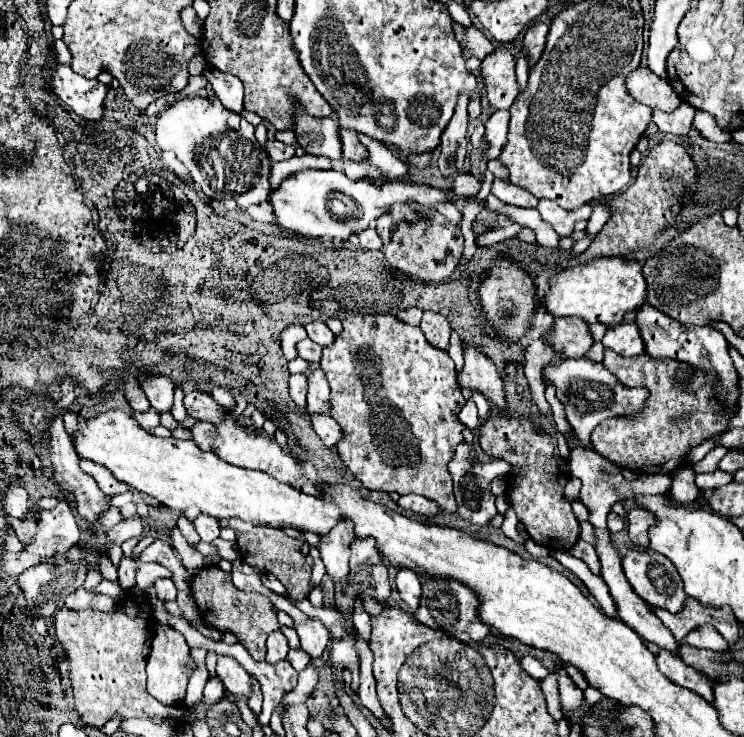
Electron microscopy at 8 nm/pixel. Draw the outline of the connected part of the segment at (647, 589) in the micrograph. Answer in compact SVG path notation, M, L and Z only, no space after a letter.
M630 549L624 557L622 557L622 567L624 567L624 575L630 581L632 589L650 605L668 609L670 613L678 613L686 601L686 593L680 581L680 575L676 573L672 561L668 561L668 557L656 553L656 551L644 551L644 549Z

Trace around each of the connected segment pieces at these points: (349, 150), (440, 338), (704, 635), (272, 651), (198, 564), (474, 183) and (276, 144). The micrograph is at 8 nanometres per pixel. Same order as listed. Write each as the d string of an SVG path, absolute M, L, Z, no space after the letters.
M342 129L340 131L340 137L342 137L342 145L344 145L344 157L346 159L352 159L352 161L364 161L368 157L368 151L366 147L358 141L356 133L352 129Z
M426 311L420 323L420 329L424 331L424 335L428 337L428 341L438 347L438 349L446 349L448 347L448 339L450 339L450 323L444 315L434 313L434 311Z
M700 625L696 629L692 629L684 641L688 639L688 645L698 647L698 649L714 649L714 651L728 651L728 641L724 641L724 637L720 637L720 633L716 633L716 629L712 625Z
M280 631L270 633L270 635L268 635L266 645L268 645L266 661L280 661L280 659L284 659L284 657L286 657L286 653L288 653L288 649L290 649L290 647L288 647L286 637L284 637Z
M177 526L171 531L171 539L177 555L180 557L185 569L191 576L199 569L203 568L204 557L188 544Z
M460 173L456 179L454 179L454 187L452 191L454 193L466 193L470 197L476 197L476 193L480 191L480 185L482 181L478 177L474 177L472 173Z
M268 141L266 143L266 149L268 149L268 155L274 159L274 161L286 161L286 159L292 159L296 155L296 147L294 145L286 145L286 143L280 143L280 141Z

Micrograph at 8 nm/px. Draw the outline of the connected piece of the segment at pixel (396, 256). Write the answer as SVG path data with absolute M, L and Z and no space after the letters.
M394 205L392 213L386 213L376 221L376 231L384 241L382 251L386 261L394 269L424 283L446 281L454 271L454 261L462 255L464 237L460 227L448 223L438 211L424 209L422 205Z

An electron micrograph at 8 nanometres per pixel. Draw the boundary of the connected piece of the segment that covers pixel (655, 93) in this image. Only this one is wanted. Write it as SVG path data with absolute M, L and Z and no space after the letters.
M642 67L632 71L632 75L628 77L628 91L642 105L648 105L652 109L662 109L668 113L682 103L680 97L676 97L676 91L672 89L668 79L660 79L650 69Z

